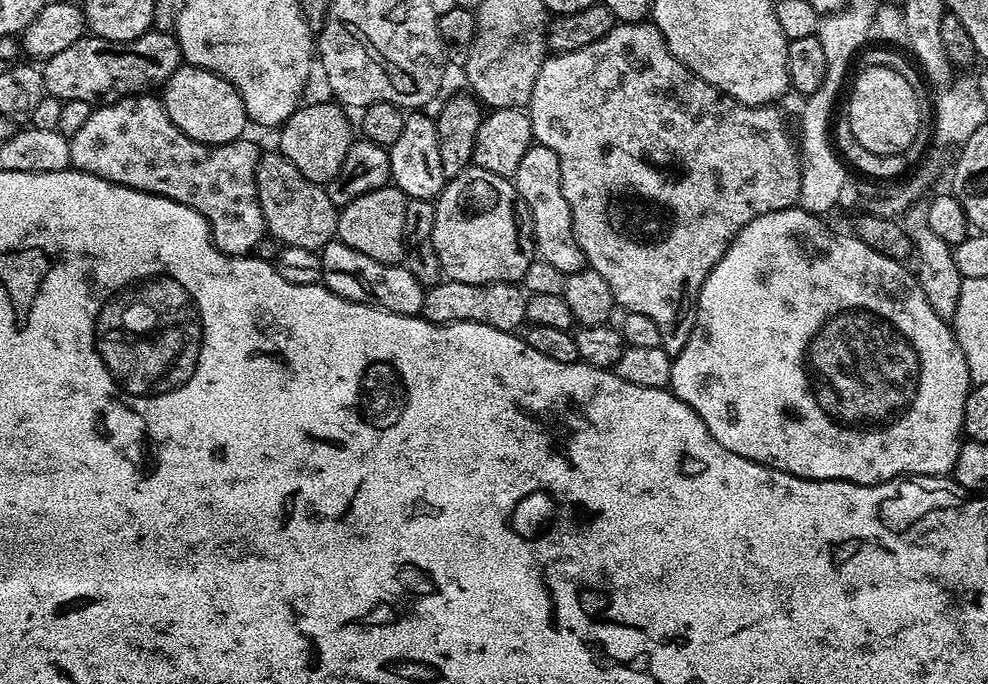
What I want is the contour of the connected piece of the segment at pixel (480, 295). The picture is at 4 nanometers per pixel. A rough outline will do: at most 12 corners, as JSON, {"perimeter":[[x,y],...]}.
{"perimeter":[[447,278],[424,293],[432,324],[515,333],[528,296],[519,283]]}

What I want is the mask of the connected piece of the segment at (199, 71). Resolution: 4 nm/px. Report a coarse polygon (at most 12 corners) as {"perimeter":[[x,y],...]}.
{"perimeter":[[177,68],[162,99],[174,126],[229,144],[250,124],[234,85],[205,68]]}

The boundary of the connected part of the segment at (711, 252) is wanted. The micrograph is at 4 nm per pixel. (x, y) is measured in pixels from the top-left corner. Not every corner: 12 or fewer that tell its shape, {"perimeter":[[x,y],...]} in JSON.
{"perimeter":[[651,22],[549,55],[526,106],[587,267],[673,358],[784,116]]}

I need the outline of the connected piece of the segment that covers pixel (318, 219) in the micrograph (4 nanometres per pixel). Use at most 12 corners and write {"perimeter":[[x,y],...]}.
{"perimeter":[[279,150],[261,151],[265,229],[319,253],[338,209]]}

